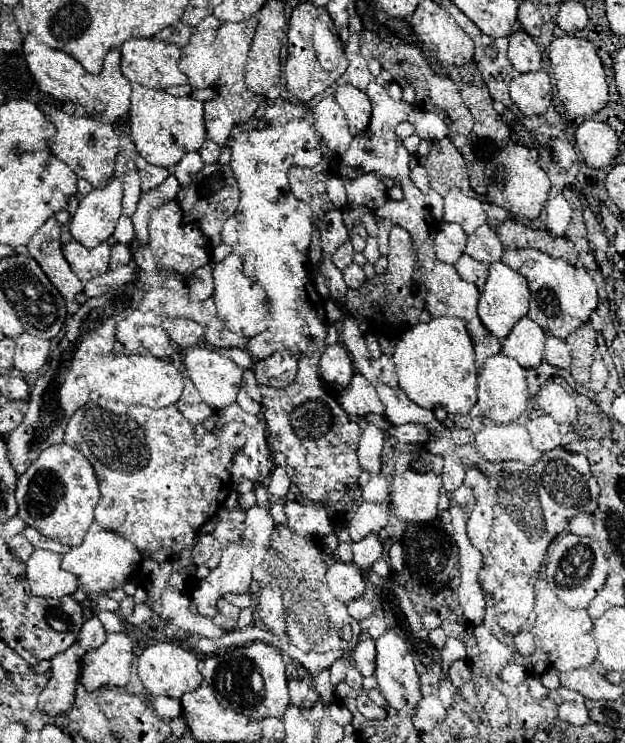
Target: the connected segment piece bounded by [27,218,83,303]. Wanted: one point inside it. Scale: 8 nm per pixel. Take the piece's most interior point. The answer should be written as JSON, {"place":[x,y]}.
{"place":[45,246]}

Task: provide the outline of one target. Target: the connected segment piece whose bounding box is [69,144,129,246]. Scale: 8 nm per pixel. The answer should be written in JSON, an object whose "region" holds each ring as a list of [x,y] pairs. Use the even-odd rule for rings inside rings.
{"region":[[[123,144],[121,152],[117,154],[117,166],[115,166],[115,178],[113,178],[113,182],[109,182],[103,188],[93,188],[89,194],[85,194],[79,200],[79,208],[75,210],[75,214],[73,214],[69,221],[69,232],[83,246],[97,246],[97,244],[105,242],[113,234],[115,222],[121,216],[121,196],[123,196],[121,176],[123,176],[123,170],[125,170],[127,162],[129,162],[129,152],[125,150],[125,144]]]}

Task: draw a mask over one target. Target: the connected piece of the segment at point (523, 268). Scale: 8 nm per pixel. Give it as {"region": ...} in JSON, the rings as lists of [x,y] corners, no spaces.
{"region":[[[507,248],[501,260],[527,278],[531,288],[531,310],[527,316],[535,320],[545,334],[563,340],[577,326],[587,322],[597,308],[597,286],[585,268],[567,264],[533,248]]]}

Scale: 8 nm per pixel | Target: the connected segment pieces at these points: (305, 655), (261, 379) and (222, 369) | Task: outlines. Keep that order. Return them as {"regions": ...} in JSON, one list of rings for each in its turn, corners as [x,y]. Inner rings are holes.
{"regions":[[[[287,646],[287,654],[289,654],[293,660],[297,660],[299,664],[303,664],[305,670],[307,670],[311,676],[317,676],[321,670],[331,668],[331,664],[333,664],[335,660],[339,660],[339,658],[345,654],[345,650],[335,650],[335,652],[323,652],[323,654],[319,654],[319,652],[301,652],[301,650],[295,648],[295,646]]],[[[287,350],[275,352],[265,360],[259,360],[253,368],[257,382],[259,384],[269,384],[269,386],[289,386],[297,374],[297,362],[299,358],[289,354]]],[[[191,346],[183,362],[207,406],[221,410],[235,402],[243,380],[243,370],[231,358],[203,346]]]]}

